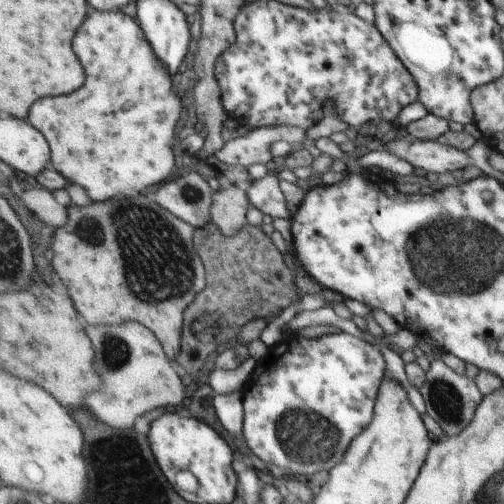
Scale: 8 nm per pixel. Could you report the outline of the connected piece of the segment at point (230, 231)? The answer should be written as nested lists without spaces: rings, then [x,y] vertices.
[[[230,186],[220,188],[213,193],[211,204],[211,220],[216,228],[227,238],[235,236],[246,224],[246,211],[250,204],[247,194]]]

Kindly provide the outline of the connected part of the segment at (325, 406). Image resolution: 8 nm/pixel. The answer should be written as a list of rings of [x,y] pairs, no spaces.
[[[296,332],[289,333],[283,338],[279,347],[272,350],[266,360],[258,363],[243,389],[244,434],[246,434],[246,440],[248,440],[246,444],[252,448],[252,452],[258,458],[262,458],[263,463],[290,470],[290,474],[305,477],[309,484],[310,478],[317,472],[322,470],[329,471],[331,468],[334,468],[344,458],[344,454],[346,454],[346,450],[352,444],[352,440],[356,438],[356,434],[362,434],[368,428],[368,424],[372,420],[373,408],[374,404],[376,404],[376,396],[380,382],[382,382],[382,376],[386,375],[385,370],[386,364],[380,349],[364,340],[360,340],[360,338],[356,338],[356,336],[342,332],[308,339]]]

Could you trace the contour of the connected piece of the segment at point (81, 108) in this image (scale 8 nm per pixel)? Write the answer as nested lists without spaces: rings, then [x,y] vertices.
[[[94,10],[76,32],[72,48],[86,72],[82,88],[66,96],[36,100],[28,114],[30,124],[38,128],[50,144],[52,166],[68,182],[82,186],[94,202],[116,196],[118,188],[142,192],[154,184],[168,181],[182,167],[183,162],[174,156],[172,140],[177,139],[181,116],[187,113],[182,97],[174,89],[172,76],[156,62],[137,20],[125,10]]]

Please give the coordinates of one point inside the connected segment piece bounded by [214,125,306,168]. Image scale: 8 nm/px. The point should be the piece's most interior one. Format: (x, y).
(253, 148)

